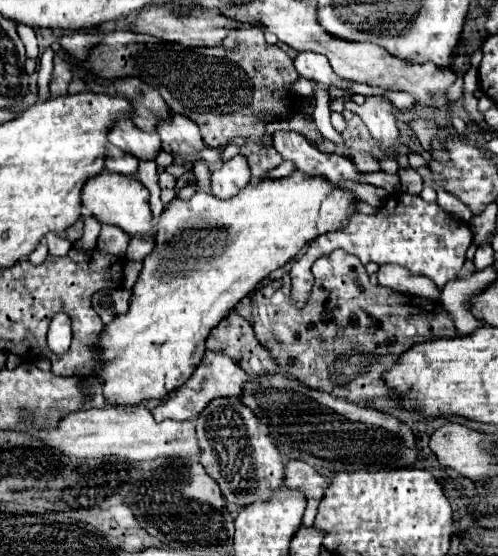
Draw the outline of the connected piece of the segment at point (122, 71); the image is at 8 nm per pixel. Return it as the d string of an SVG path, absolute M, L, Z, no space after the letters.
M242 28L230 32L224 42L244 42L244 46L238 46L236 50L224 46L186 48L180 44L160 42L148 34L108 32L102 36L102 44L90 52L88 66L90 72L100 74L102 82L138 76L142 82L156 86L174 112L188 116L200 126L200 134L208 146L228 146L236 136L246 138L248 142L240 150L248 158L252 176L262 178L266 172L282 164L282 156L274 148L260 146L266 124L254 122L254 118L264 110L270 110L278 120L298 114L302 98L292 92L298 72L282 48L270 46L264 40L262 30Z

